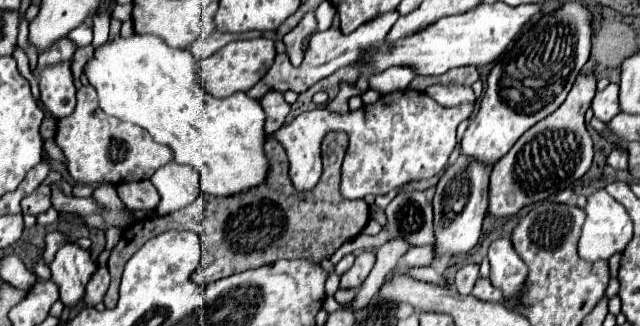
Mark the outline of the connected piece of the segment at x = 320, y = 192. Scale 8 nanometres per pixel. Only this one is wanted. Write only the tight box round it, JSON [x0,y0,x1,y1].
[104,131,370,309]

